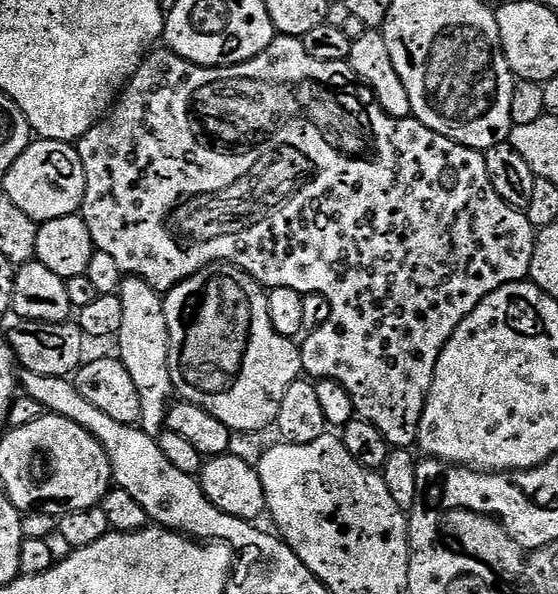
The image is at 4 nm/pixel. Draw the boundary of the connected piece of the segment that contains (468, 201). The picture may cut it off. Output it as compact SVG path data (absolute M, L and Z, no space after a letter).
M279 35L260 55L232 67L198 67L189 61L185 61L179 55L173 54L172 51L166 49L152 50L144 59L143 64L137 69L135 76L123 88L111 110L98 123L93 125L93 129L89 129L89 133L85 133L77 140L77 146L81 157L81 165L85 169L85 197L83 198L81 214L85 225L89 225L89 233L95 242L96 251L109 253L109 257L113 257L113 261L117 261L117 265L122 269L124 276L143 279L154 291L160 293L172 291L181 281L185 281L193 273L197 273L203 267L209 266L210 263L234 263L235 266L240 267L245 273L249 273L254 277L264 289L284 287L285 289L293 289L304 296L321 293L329 301L331 316L325 325L321 325L316 331L310 332L302 340L303 371L312 380L332 379L341 385L345 385L345 389L350 393L355 406L356 416L377 425L377 429L381 429L385 441L395 449L411 449L416 446L419 437L421 413L425 409L425 401L433 385L433 373L437 369L437 361L441 357L449 337L453 337L457 325L461 325L461 321L465 317L469 317L469 313L473 313L473 309L477 309L479 302L485 297L489 297L489 293L501 289L507 283L522 283L531 273L531 262L533 261L537 238L536 228L532 227L526 214L520 208L506 203L497 193L497 189L493 189L493 181L489 177L489 169L487 168L486 154L482 151L475 151L472 147L461 145L441 133L433 133L433 129L421 125L421 121L414 117L391 119L389 113L385 113L385 109L381 109L381 105L375 100L372 91L359 80L350 62L317 61L317 57L309 57L309 52L306 51L302 38L293 35Z

